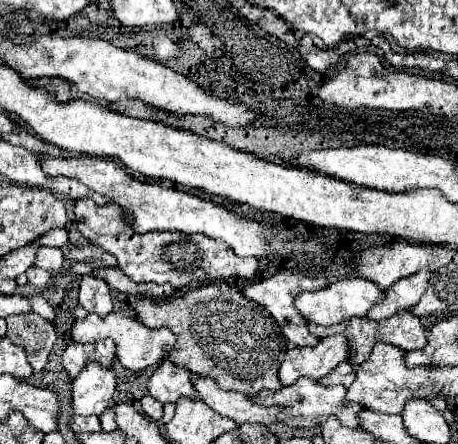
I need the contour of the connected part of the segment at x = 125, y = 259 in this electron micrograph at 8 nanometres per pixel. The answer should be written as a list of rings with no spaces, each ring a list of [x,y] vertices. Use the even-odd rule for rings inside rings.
[[[80,198],[74,202],[76,228],[92,244],[104,248],[116,256],[118,268],[134,278],[134,282],[156,282],[184,288],[188,284],[216,280],[216,278],[252,278],[258,274],[256,258],[240,258],[222,240],[212,240],[204,234],[178,234],[178,232],[146,232],[136,234],[118,206],[98,206],[92,198]]]

